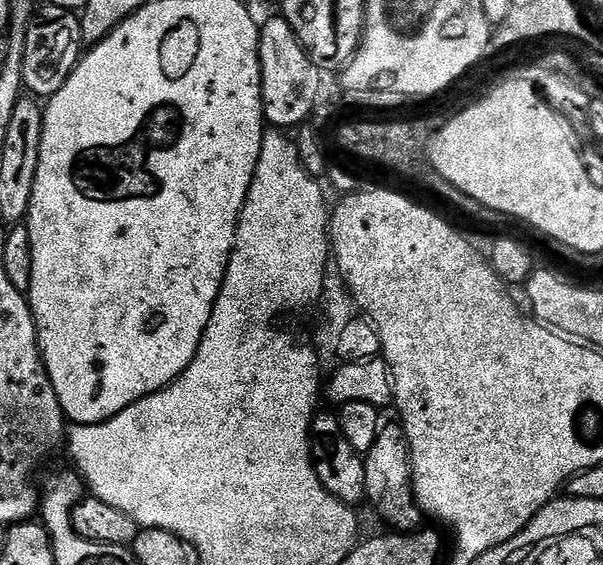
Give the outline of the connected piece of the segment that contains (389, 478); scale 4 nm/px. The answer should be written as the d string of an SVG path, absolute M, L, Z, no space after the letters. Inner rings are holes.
M384 423L377 434L377 442L363 456L365 466L365 500L375 507L375 512L388 524L388 529L399 534L411 534L424 523L425 513L415 496L415 483L411 477L411 451L402 423Z

